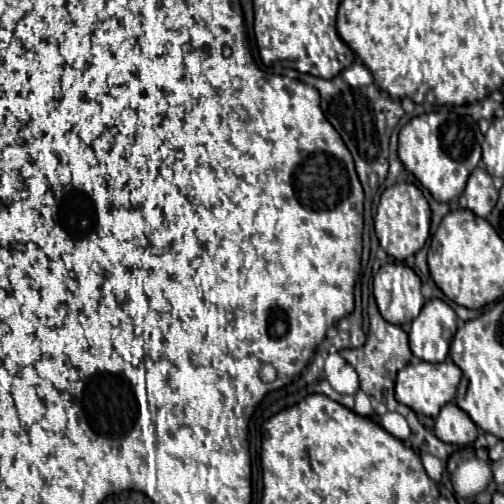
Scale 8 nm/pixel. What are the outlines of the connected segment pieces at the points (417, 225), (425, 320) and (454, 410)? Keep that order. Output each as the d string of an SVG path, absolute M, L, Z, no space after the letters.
M395 183L381 193L381 201L375 213L375 233L379 237L381 247L393 259L397 261L407 259L409 255L415 255L425 245L429 237L429 221L431 221L431 209L425 195L421 193L417 185Z
M441 299L425 301L419 317L413 319L409 331L413 355L429 363L445 361L455 331L457 315L449 303Z
M449 401L439 417L435 419L435 435L453 445L469 445L477 439L477 425L461 411L453 401Z

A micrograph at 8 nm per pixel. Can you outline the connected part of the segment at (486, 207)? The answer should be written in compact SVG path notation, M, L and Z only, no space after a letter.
M477 167L469 179L467 179L467 187L465 187L465 197L467 197L467 207L479 215L479 217L487 217L491 213L491 209L497 203L497 189L493 187L493 177Z

